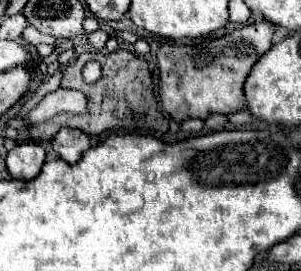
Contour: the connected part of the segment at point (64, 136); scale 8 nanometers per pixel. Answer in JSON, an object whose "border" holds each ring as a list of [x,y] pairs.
{"border":[[[60,129],[52,139],[54,151],[70,165],[78,163],[82,159],[82,153],[90,149],[90,137],[80,129]]]}

